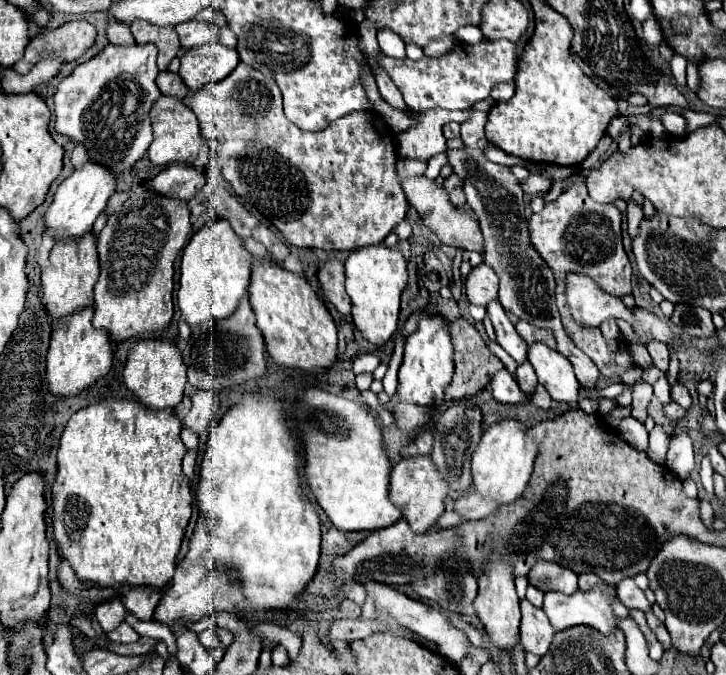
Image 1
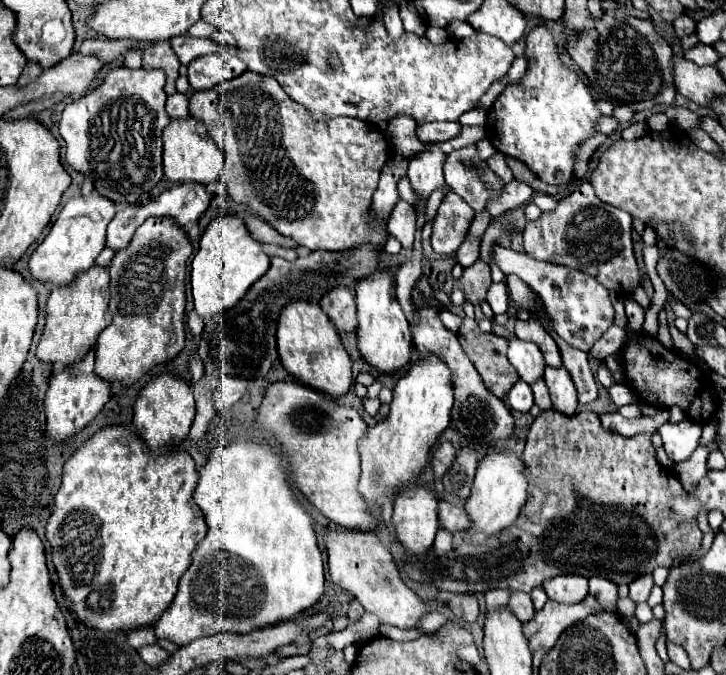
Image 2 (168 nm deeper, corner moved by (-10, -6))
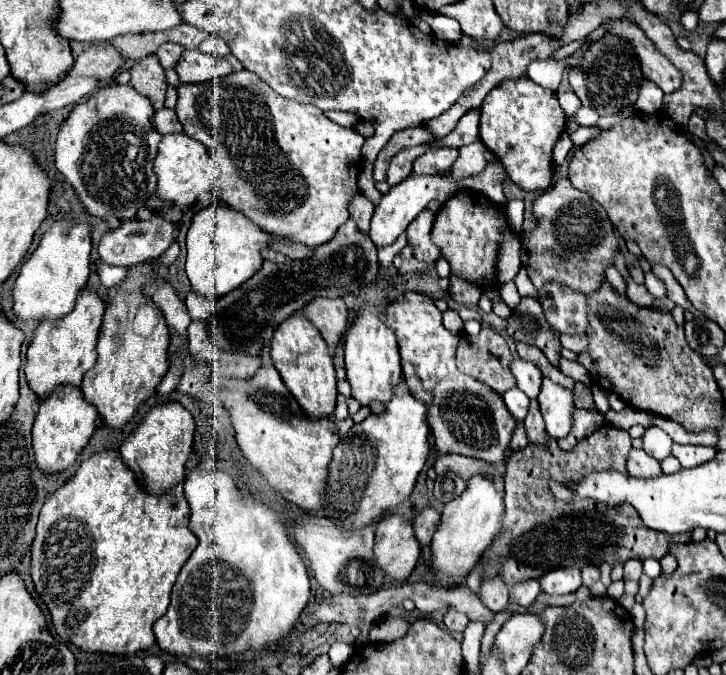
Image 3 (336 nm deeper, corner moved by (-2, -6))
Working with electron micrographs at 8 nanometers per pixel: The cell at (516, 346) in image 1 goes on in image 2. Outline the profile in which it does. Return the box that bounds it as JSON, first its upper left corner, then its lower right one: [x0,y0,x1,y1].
[508,339,546,385]

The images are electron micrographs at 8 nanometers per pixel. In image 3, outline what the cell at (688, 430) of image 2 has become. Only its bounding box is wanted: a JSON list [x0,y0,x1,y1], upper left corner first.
[644,427,672,461]

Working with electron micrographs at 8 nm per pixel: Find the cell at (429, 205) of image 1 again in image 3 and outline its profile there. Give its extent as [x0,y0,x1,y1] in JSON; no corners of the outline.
[538,281,588,335]

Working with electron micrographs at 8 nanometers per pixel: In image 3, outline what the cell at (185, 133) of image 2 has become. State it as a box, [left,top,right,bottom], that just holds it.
[154,133,218,207]

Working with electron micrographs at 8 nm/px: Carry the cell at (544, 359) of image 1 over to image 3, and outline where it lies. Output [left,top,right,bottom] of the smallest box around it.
[538,379,572,439]

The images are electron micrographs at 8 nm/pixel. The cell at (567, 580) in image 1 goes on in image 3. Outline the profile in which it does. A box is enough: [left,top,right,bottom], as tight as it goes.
[540,569,582,595]

